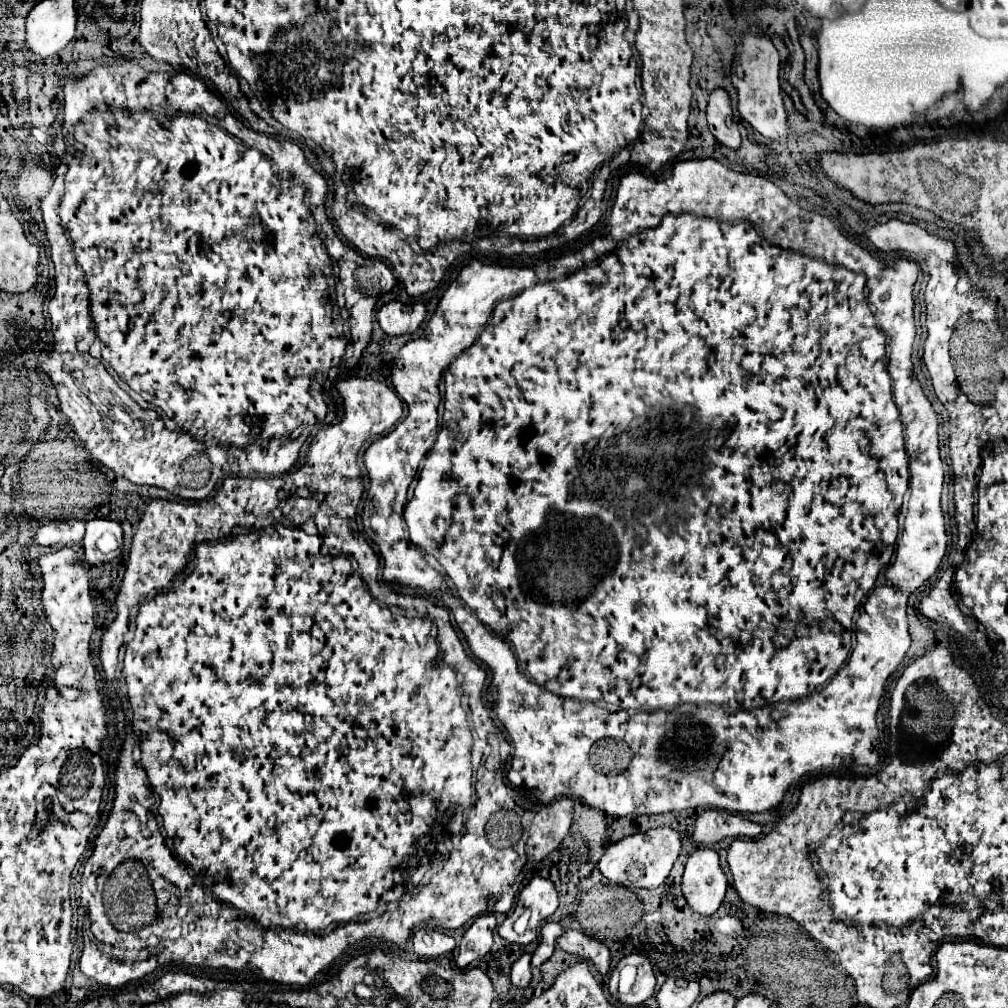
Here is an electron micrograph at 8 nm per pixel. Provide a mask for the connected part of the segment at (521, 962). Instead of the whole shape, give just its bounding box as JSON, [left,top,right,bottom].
[512,953,532,987]

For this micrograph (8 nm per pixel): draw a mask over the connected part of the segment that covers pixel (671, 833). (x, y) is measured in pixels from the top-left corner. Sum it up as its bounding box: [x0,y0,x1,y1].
[598,827,682,889]

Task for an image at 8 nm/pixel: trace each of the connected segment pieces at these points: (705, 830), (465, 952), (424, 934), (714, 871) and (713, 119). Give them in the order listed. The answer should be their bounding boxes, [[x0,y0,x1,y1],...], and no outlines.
[[694,809,762,845],[456,915,496,969],[412,929,456,959],[682,849,728,915],[708,89,740,149]]

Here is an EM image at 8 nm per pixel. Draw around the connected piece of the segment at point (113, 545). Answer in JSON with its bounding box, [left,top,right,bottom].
[82,519,124,565]

